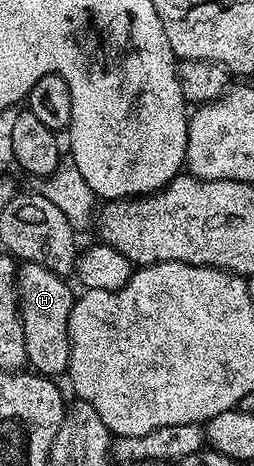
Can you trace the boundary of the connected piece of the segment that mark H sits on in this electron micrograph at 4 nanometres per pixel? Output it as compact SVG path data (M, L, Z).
M23 263L18 269L16 291L24 326L26 362L39 376L58 378L70 367L68 318L72 314L76 292L66 283L63 277L52 274L52 270L44 270L44 266Z

